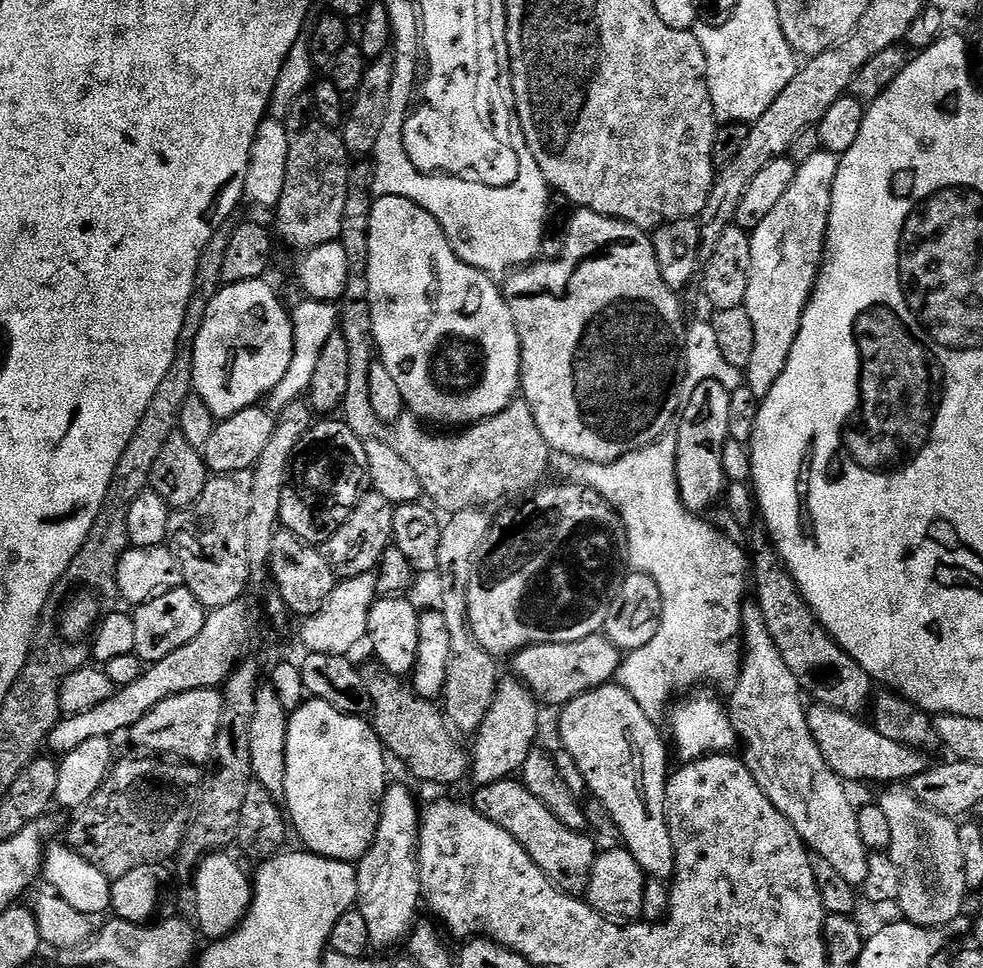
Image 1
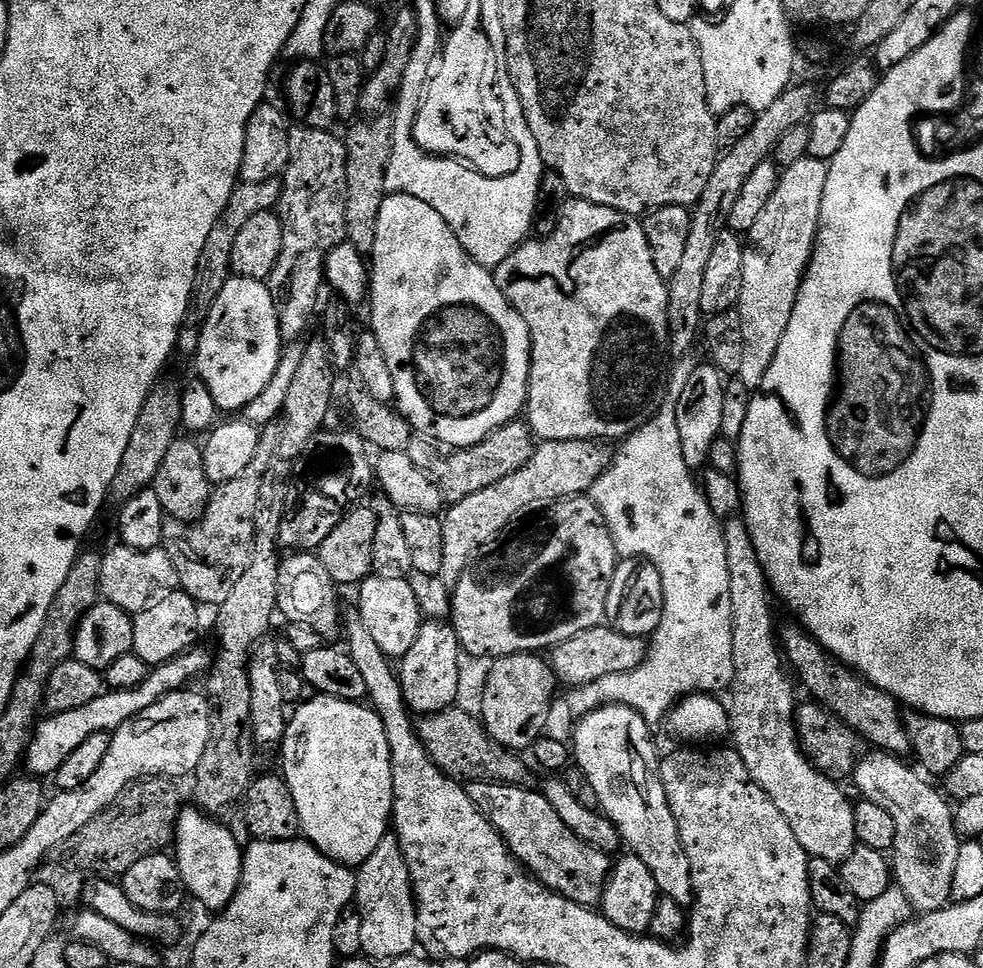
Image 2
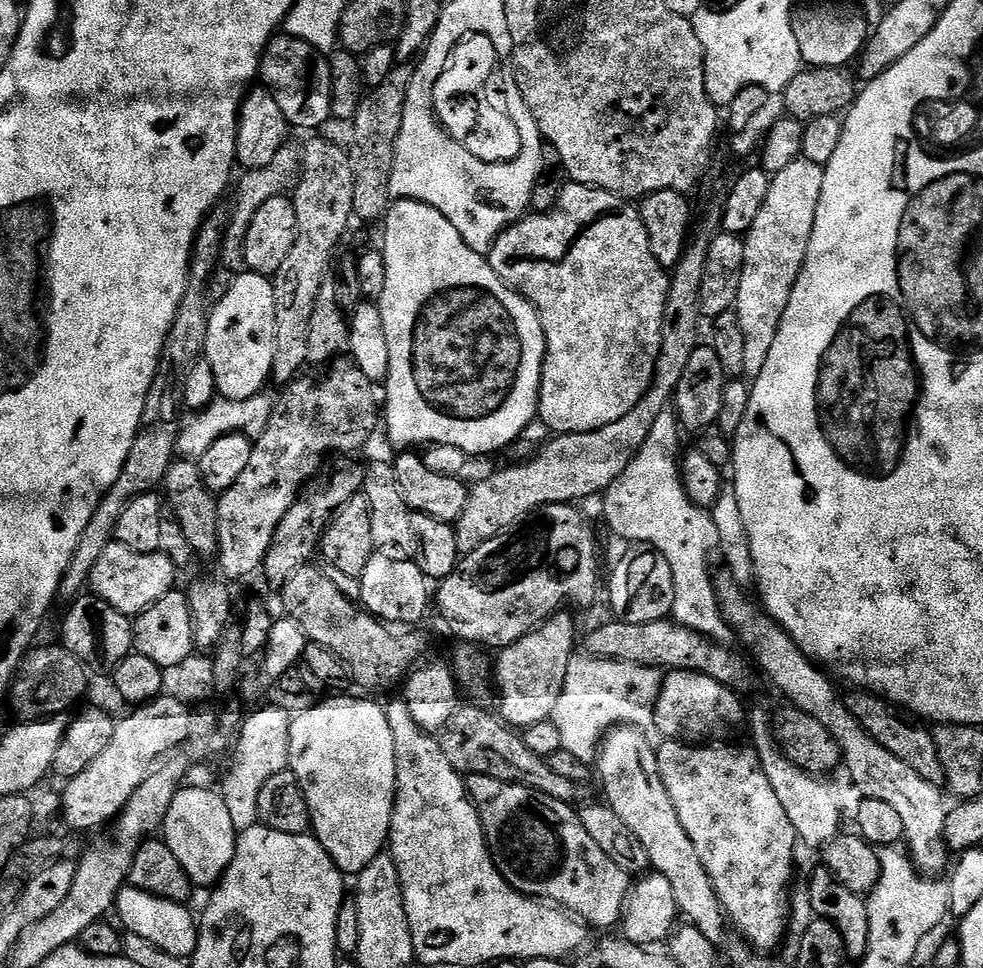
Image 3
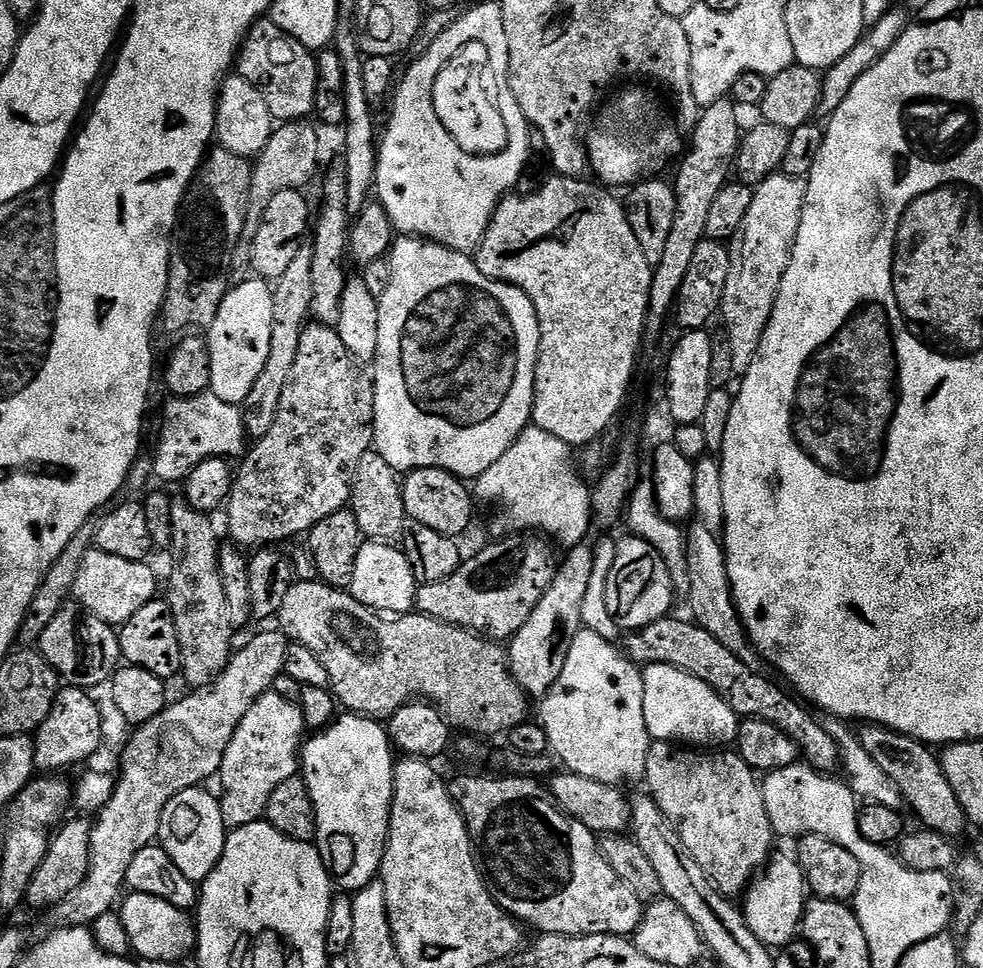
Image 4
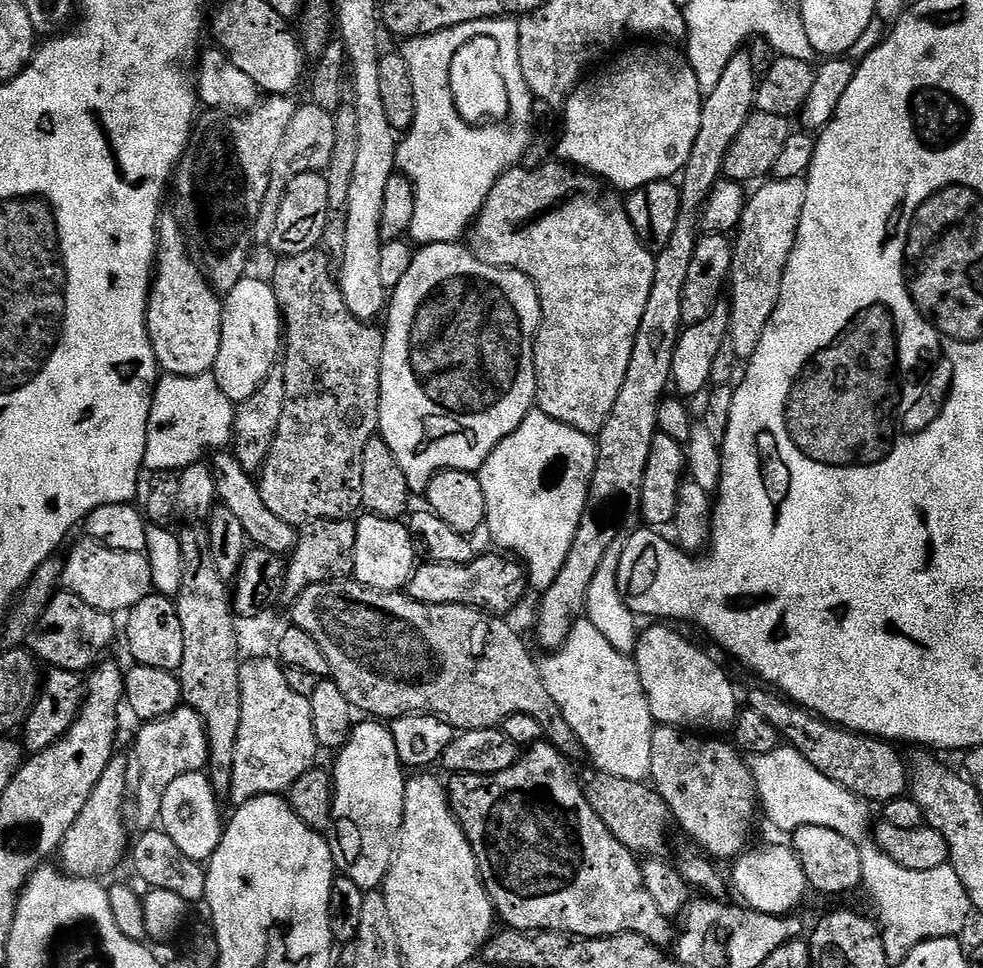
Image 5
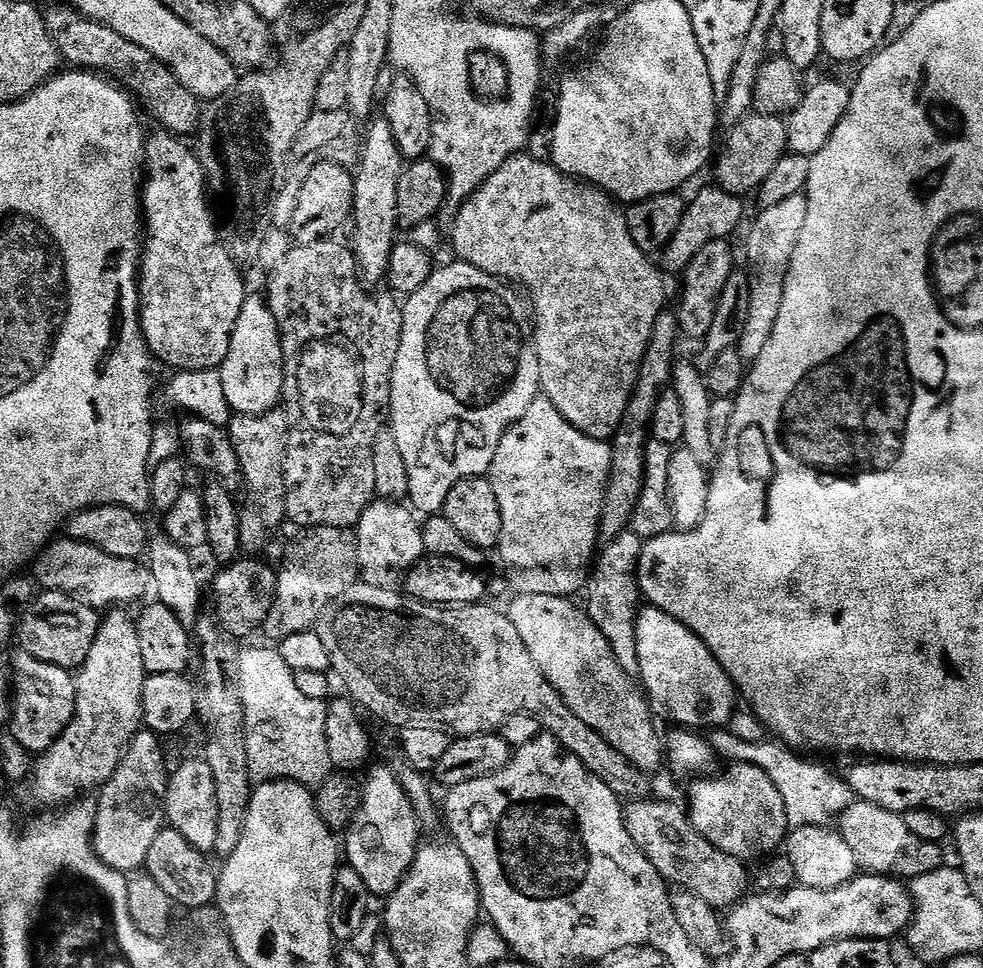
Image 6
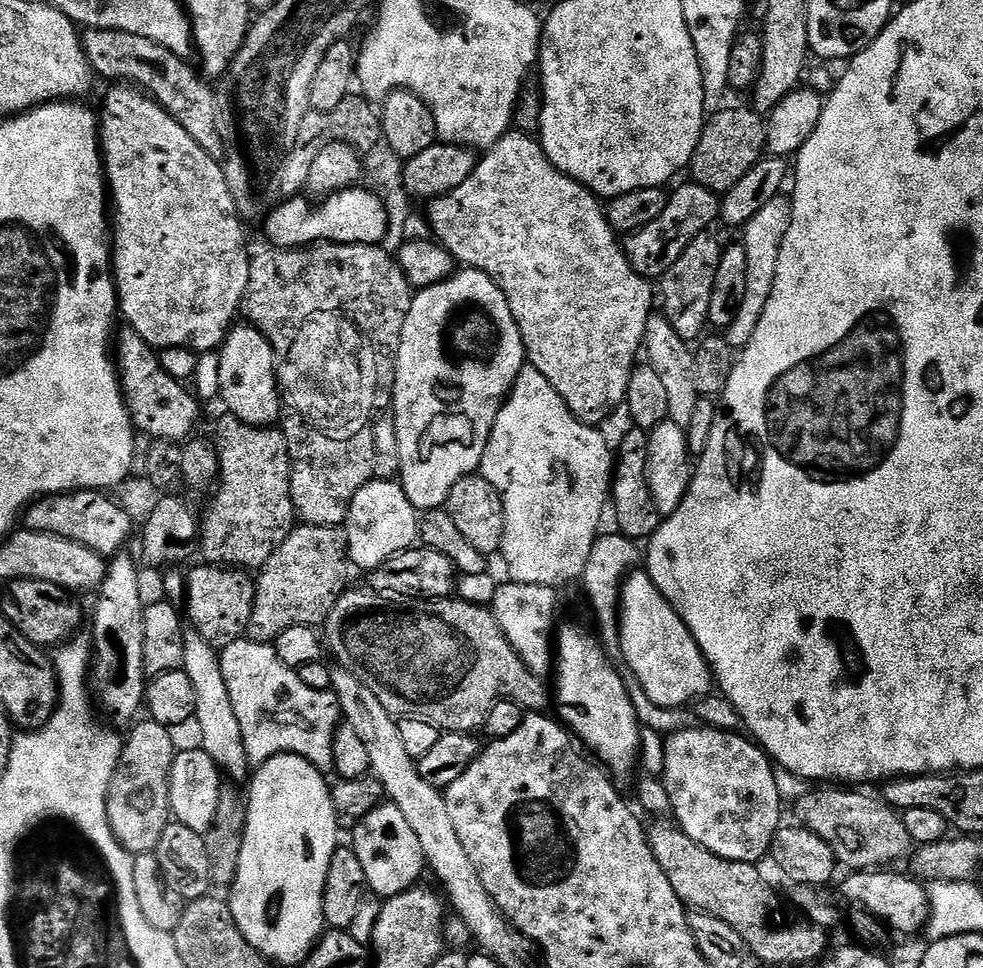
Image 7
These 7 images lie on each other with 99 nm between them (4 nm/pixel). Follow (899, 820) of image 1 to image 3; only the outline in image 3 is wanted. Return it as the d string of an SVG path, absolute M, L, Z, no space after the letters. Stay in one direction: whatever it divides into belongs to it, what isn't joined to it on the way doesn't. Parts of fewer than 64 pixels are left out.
M721 571L721 576L719 573L714 583L720 612L732 629L735 639L740 639L748 647L747 655L754 661L755 667L759 671L761 668L768 675L769 682L788 699L785 701L791 707L810 714L810 718L818 718L818 722L822 722L822 726L830 730L840 747L843 767L848 767L848 776L856 783L857 790L861 792L859 795L864 798L878 798L878 802L886 802L894 806L894 810L898 810L898 815L902 817L904 840L908 844L906 852L912 867L923 877L939 877L939 872L944 867L945 871L950 864L948 843L944 841L944 827L949 813L949 809L944 808L945 793L937 785L923 780L913 768L902 762L902 758L894 758L890 750L878 746L878 742L874 742L874 738L870 738L870 734L866 734L866 730L858 726L843 701L838 696L836 700L831 682L820 673L823 671L804 655L767 612L748 604L744 597L747 596L745 591L738 586L738 582L734 582L728 571Z

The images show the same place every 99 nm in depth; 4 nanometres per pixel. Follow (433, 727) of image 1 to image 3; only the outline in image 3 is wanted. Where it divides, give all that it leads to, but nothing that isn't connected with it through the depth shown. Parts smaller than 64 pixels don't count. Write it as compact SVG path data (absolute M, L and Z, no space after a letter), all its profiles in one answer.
M457 707L454 718L447 724L438 739L442 754L450 761L450 766L461 776L489 776L503 784L526 786L535 792L541 792L564 804L575 805L581 789L574 781L554 774L547 765L545 757L533 754L526 747L523 735L505 726L499 715L483 712L480 708Z

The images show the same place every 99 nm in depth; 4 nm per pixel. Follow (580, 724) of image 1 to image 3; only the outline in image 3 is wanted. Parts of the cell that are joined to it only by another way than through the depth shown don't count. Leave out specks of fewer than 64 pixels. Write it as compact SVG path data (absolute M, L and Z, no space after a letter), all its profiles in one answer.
M621 726L613 728L603 740L594 761L594 772L600 775L600 784L604 787L603 799L609 808L622 818L625 828L643 849L647 863L653 864L655 875L666 878L670 890L674 892L679 915L687 923L692 924L710 942L723 945L726 917L721 908L716 892L702 866L702 858L694 850L694 842L682 830L678 822L678 814L670 802L670 794L666 794L666 786L662 786L662 778L658 774L656 748L636 728Z

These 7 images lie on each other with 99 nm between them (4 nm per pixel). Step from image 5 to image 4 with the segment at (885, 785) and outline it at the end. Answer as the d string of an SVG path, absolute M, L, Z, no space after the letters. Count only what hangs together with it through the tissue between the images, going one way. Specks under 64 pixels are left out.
M667 616L639 629L628 640L626 654L633 663L647 666L653 663L672 664L703 676L709 684L722 693L725 700L736 710L737 717L772 721L787 730L800 743L802 756L815 769L830 770L841 763L842 748L836 740L816 721L816 716L804 704L799 704L780 684L775 684L764 672L751 668L741 653L730 650L710 630L691 619L678 620Z

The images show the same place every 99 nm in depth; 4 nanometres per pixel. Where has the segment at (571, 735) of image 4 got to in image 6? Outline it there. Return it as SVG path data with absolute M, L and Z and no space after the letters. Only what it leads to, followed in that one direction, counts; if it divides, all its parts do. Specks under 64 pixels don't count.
M516 594L508 602L506 614L510 622L514 622L514 630L518 630L526 650L530 650L530 658L534 658L538 670L542 670L546 682L558 690L566 706L570 706L570 710L574 710L574 714L578 714L578 718L590 726L590 730L606 738L606 742L610 742L610 746L614 746L614 750L618 750L618 754L625 756L635 768L645 774L652 774L656 768L656 752L658 756L656 728L652 725L654 713L648 706L645 693L638 687L637 681L622 670L610 643L602 636L587 611L579 603L576 605L575 599L550 594Z

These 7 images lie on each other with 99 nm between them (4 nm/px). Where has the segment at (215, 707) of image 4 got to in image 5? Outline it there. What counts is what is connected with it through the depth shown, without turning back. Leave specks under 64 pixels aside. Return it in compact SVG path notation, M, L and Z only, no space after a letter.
M181 706L177 708L176 711L171 712L166 718L162 718L161 720L149 720L147 722L141 723L139 727L140 733L138 733L136 736L136 764L134 760L134 768L135 771L136 768L138 771L140 771L140 781L138 781L137 784L135 781L134 784L134 804L136 800L136 820L138 823L141 824L139 827L141 829L148 830L151 829L153 825L155 825L157 821L160 820L160 811L162 810L162 798L166 794L166 790L169 788L169 786L173 785L173 783L177 781L178 778L182 778L184 774L190 774L191 772L204 772L210 764L210 753L208 750L207 728L202 722L202 718L199 716L199 714L196 713L196 711L193 710L193 708Z

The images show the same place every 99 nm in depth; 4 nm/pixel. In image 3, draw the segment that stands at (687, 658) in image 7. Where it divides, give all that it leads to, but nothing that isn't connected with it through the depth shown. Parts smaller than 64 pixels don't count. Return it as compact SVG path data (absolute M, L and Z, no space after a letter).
M669 671L663 677L660 686L660 697L656 703L656 731L664 740L681 742L724 742L727 736L741 731L746 720L746 708L740 705L741 697L733 689L725 688L714 678L704 676L700 672Z

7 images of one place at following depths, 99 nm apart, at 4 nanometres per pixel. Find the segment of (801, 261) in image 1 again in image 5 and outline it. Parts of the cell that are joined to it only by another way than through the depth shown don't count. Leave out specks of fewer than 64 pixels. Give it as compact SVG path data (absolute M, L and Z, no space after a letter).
M772 178L757 188L760 189L756 193L751 193L734 236L730 277L730 342L742 362L751 360L754 350L758 350L758 342L762 342L762 334L778 306L784 271L796 245L802 206L806 206L808 181L804 178Z

